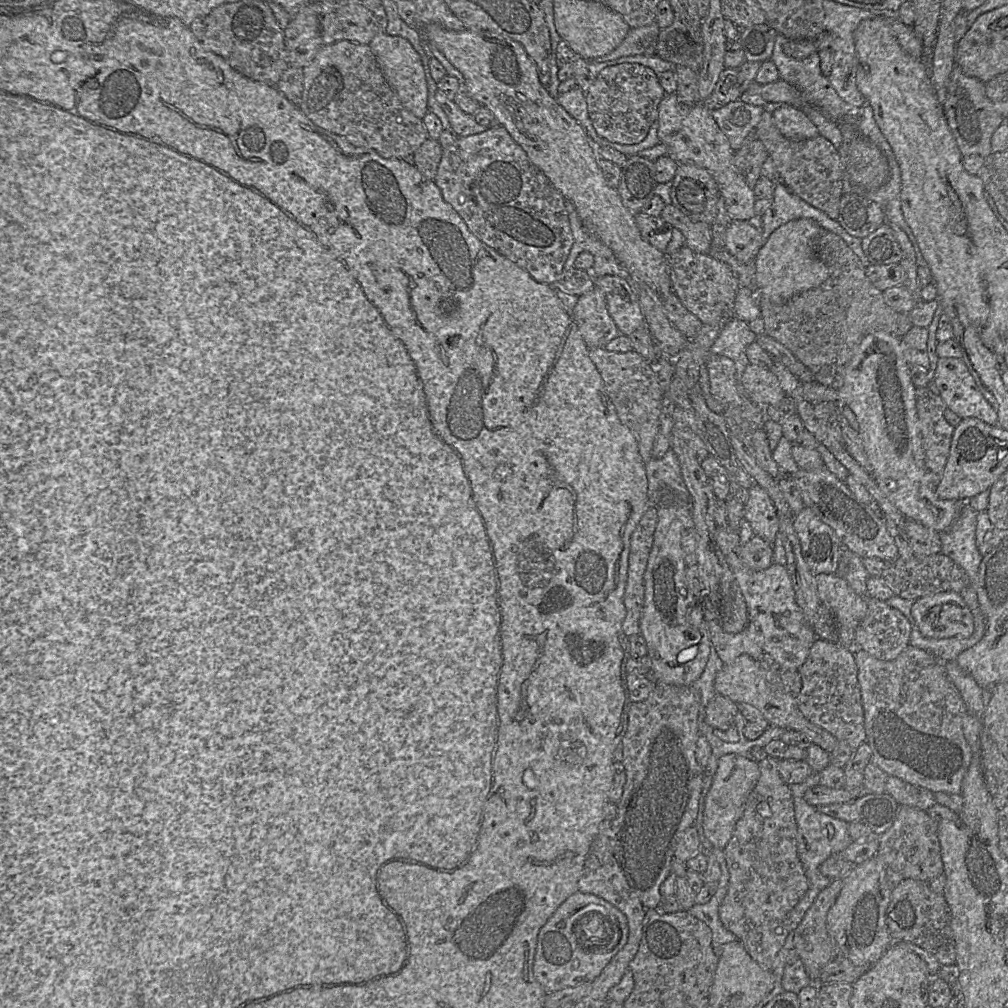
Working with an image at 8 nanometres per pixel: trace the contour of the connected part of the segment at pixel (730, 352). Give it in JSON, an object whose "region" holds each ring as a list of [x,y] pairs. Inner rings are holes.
{"region":[[[732,318],[720,329],[714,341],[710,355],[723,355],[733,360],[736,368],[736,379],[740,382],[741,376],[749,364],[746,348],[756,342],[757,335],[753,333],[748,323]]]}

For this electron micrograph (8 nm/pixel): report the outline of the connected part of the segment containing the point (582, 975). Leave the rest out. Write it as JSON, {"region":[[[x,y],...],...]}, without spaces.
{"region":[[[577,891],[539,930],[533,961],[535,979],[549,993],[592,982],[628,939],[626,916],[607,901]]]}

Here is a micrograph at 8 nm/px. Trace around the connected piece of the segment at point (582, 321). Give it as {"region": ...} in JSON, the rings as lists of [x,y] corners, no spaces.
{"region":[[[597,286],[578,296],[570,314],[588,348],[604,348],[608,342],[620,335],[608,313],[605,295]]]}

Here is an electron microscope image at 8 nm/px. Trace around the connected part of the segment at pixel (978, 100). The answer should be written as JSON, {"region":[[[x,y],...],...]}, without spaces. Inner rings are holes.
{"region":[[[952,68],[946,100],[943,104],[945,116],[962,156],[973,154],[988,156],[991,150],[991,137],[1004,117],[996,110],[985,92],[985,83],[963,73],[961,68]]]}

